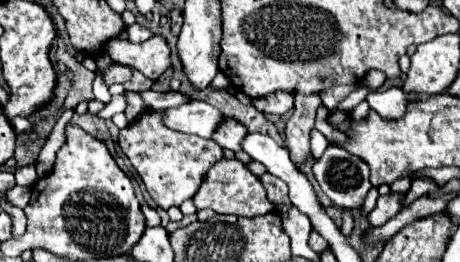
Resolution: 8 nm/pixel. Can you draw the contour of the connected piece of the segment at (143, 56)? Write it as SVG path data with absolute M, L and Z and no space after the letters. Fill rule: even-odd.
M152 36L150 40L140 44L114 38L106 42L106 52L114 62L124 62L140 70L150 80L160 78L172 66L170 46L164 36Z

